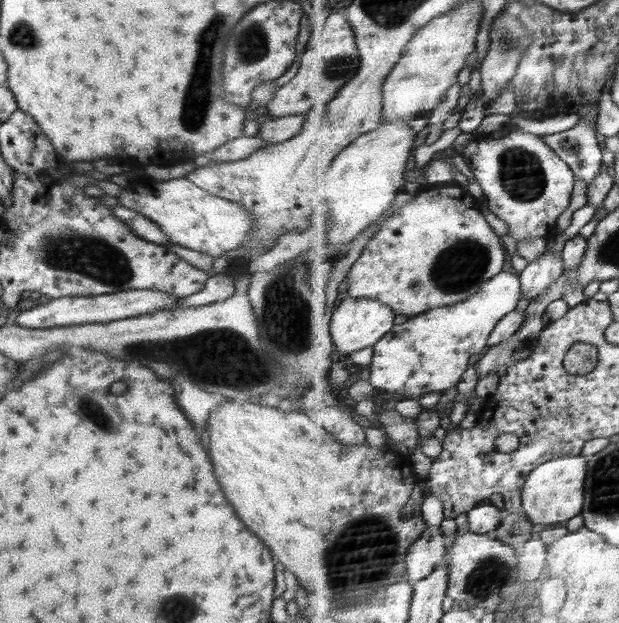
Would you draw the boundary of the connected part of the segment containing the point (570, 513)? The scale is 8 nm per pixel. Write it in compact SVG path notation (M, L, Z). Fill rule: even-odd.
M565 455L554 458L531 473L524 488L524 511L537 526L565 524L581 515L586 504L586 482L590 457Z

